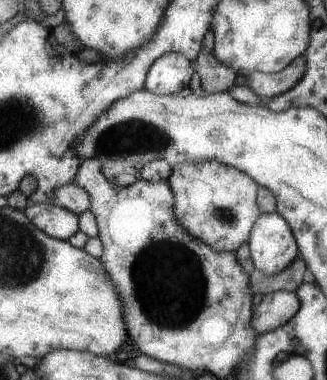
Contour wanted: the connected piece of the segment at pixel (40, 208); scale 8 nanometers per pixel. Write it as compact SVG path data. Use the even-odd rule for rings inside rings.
M28 204L24 213L45 234L62 241L80 230L80 215L54 204Z

